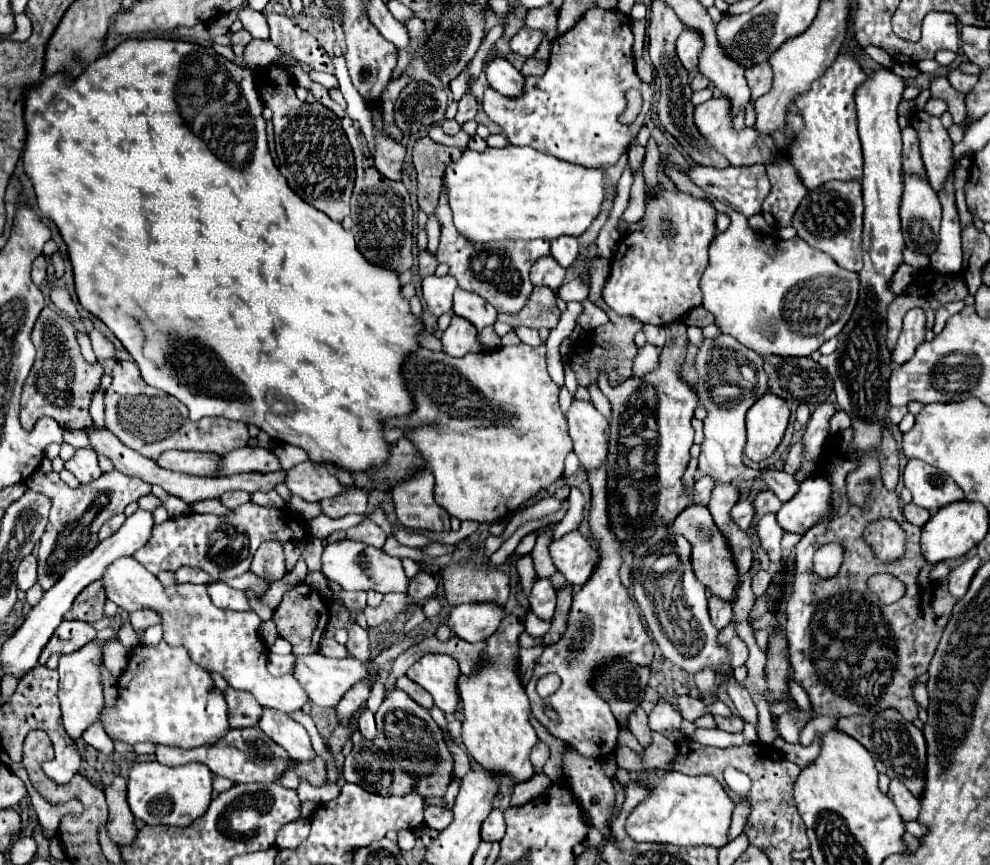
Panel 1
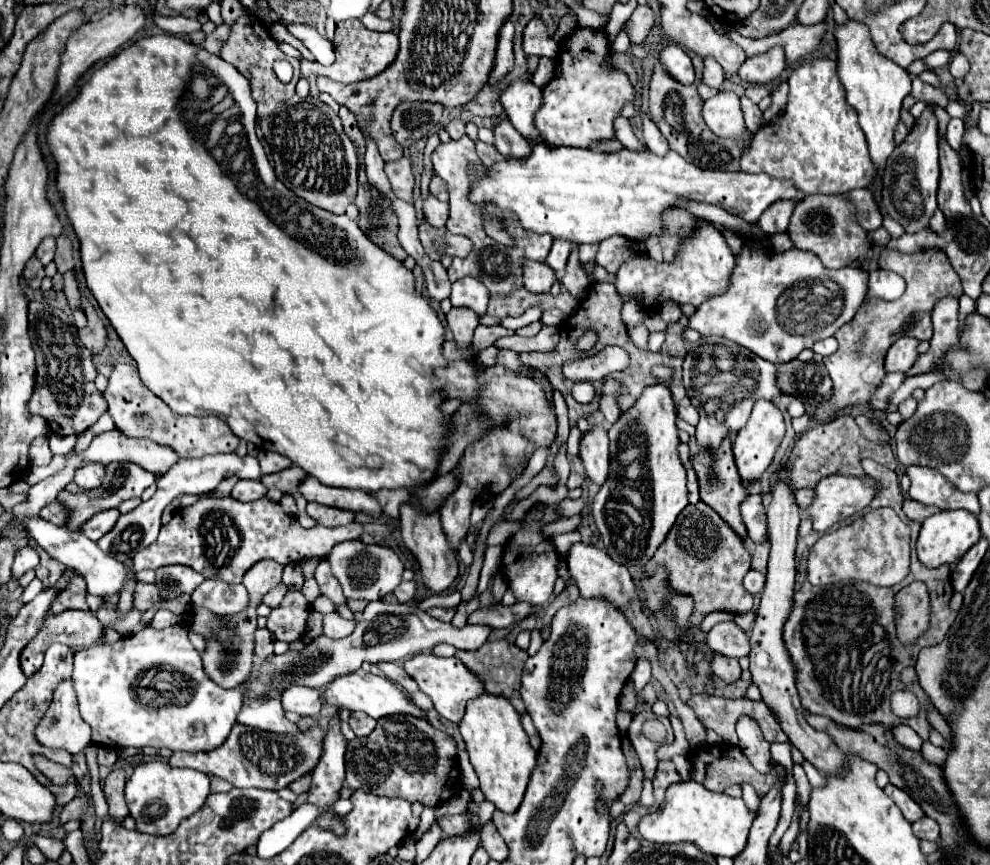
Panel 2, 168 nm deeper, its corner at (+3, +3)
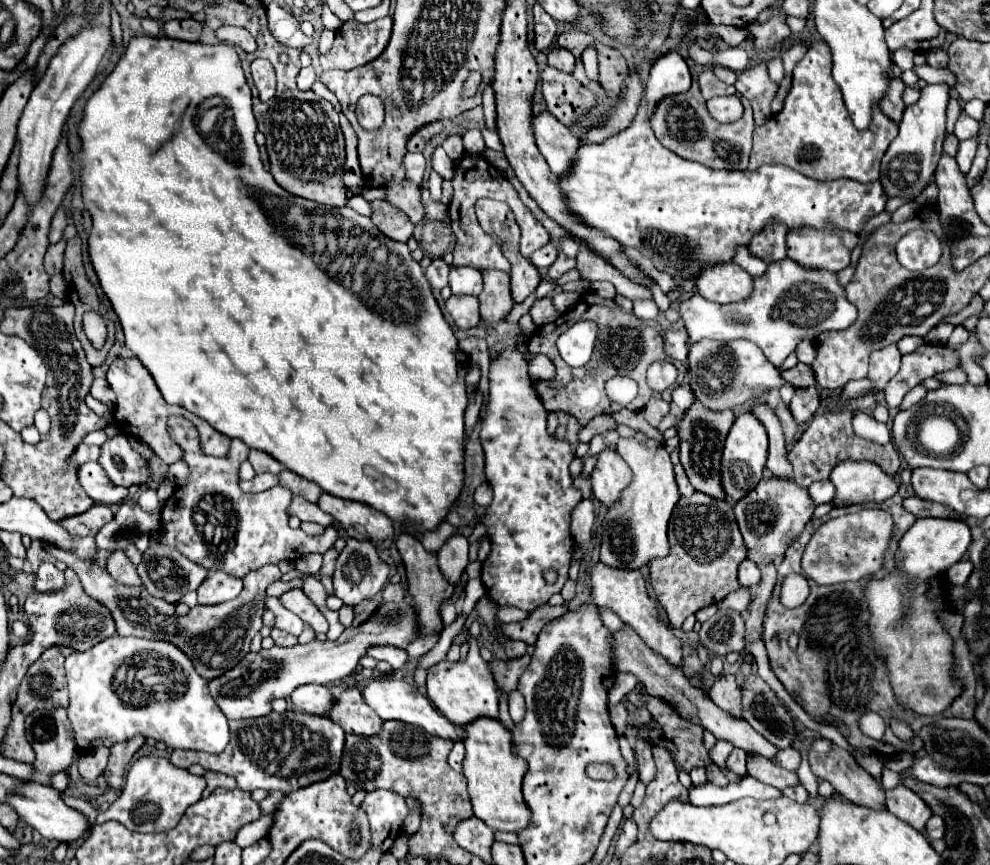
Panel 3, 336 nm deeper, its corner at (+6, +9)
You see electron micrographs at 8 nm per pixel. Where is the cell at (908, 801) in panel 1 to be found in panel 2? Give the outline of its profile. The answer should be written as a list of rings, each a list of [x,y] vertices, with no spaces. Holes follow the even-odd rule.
[[[887,785],[885,787],[885,793],[895,801],[895,805],[901,809],[901,813],[905,815],[905,819],[909,821],[909,823],[915,823],[915,821],[919,821],[925,813],[923,813],[923,809],[905,793],[905,791],[899,791],[895,785]]]

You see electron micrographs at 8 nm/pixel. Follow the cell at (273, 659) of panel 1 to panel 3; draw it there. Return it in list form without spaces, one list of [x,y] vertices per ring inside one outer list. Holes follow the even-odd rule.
[[[112,635],[84,653],[66,657],[66,679],[70,691],[68,719],[74,729],[78,749],[112,747],[134,735],[152,737],[172,749],[196,749],[206,753],[222,753],[228,745],[228,719],[220,713],[214,697],[208,693],[208,679],[200,677],[190,657],[170,641],[152,641],[144,637]]]

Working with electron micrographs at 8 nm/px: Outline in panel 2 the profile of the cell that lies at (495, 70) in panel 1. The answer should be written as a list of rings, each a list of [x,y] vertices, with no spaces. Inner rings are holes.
[[[515,81],[499,95],[501,105],[505,107],[507,117],[511,119],[513,127],[529,141],[539,143],[541,133],[535,127],[535,113],[543,105],[541,89],[535,87],[531,81]]]

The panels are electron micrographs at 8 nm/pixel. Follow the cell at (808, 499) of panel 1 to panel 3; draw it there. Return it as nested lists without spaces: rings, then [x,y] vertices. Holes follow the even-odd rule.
[[[842,461],[832,469],[830,481],[836,487],[832,505],[838,509],[852,503],[882,503],[890,499],[900,485],[872,461]]]

